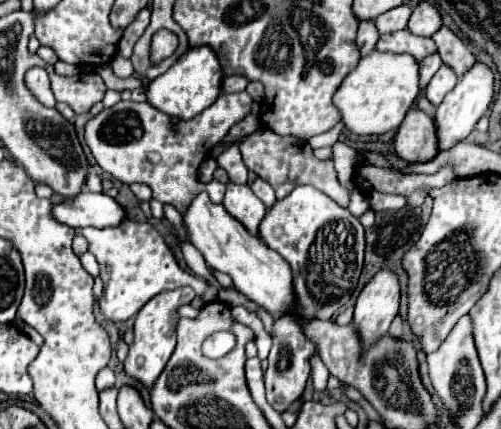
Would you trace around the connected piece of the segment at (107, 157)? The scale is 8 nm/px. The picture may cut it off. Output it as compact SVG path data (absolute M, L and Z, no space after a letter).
M248 92L220 94L216 104L208 106L196 120L180 120L172 124L168 116L156 112L148 102L118 102L112 108L104 108L98 116L86 122L84 138L90 146L100 168L124 184L144 182L152 188L152 196L160 202L186 210L194 194L207 192L210 200L222 203L226 186L222 183L202 183L198 180L198 166L210 154L234 124L248 114L258 116L258 102Z

